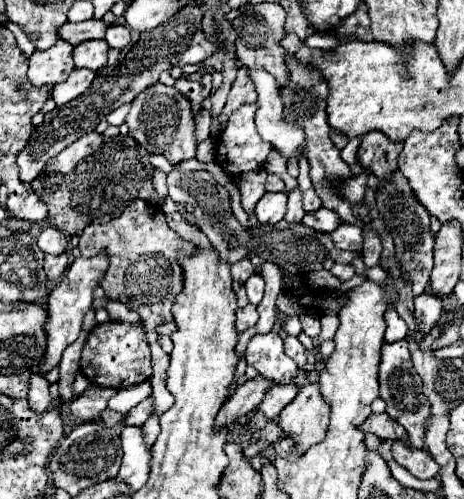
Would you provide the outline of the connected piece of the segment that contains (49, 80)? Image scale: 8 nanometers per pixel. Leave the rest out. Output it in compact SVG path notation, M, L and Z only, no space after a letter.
M58 38L48 50L34 50L28 58L28 80L34 86L54 86L64 82L74 68L72 48L72 44Z

